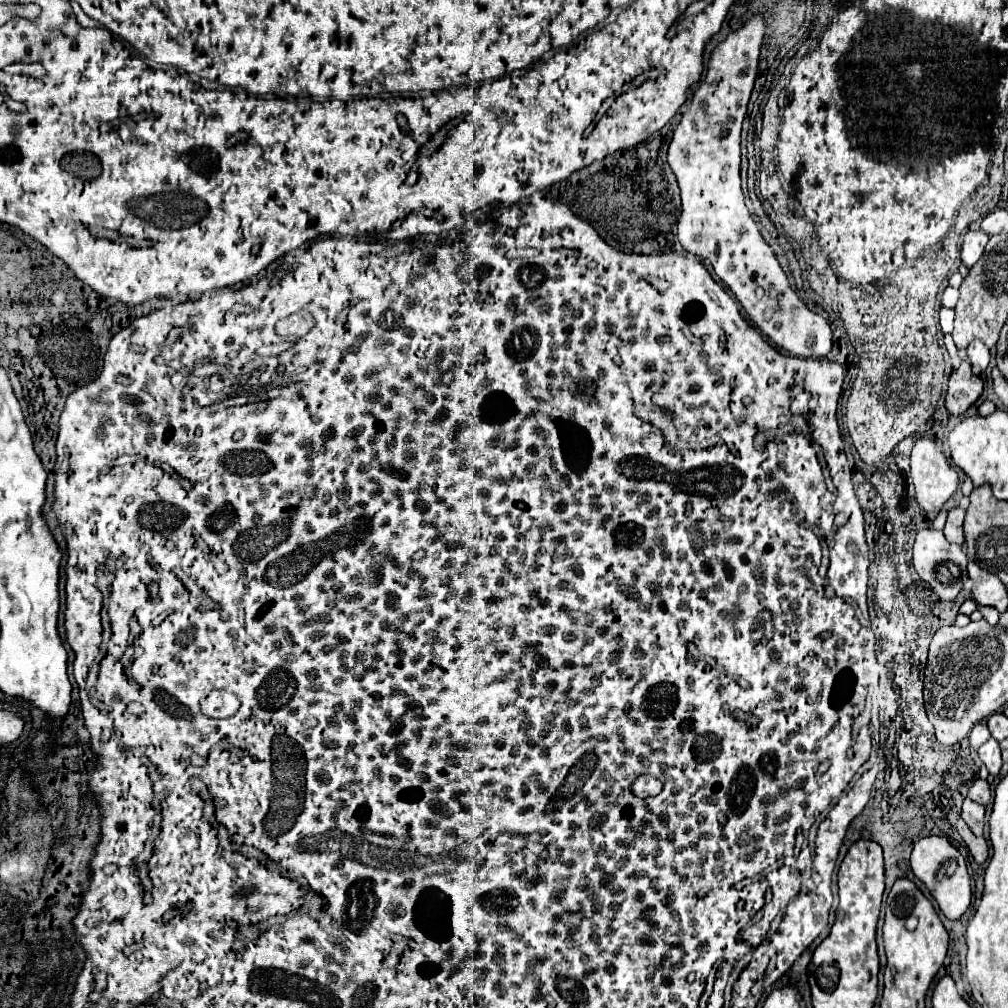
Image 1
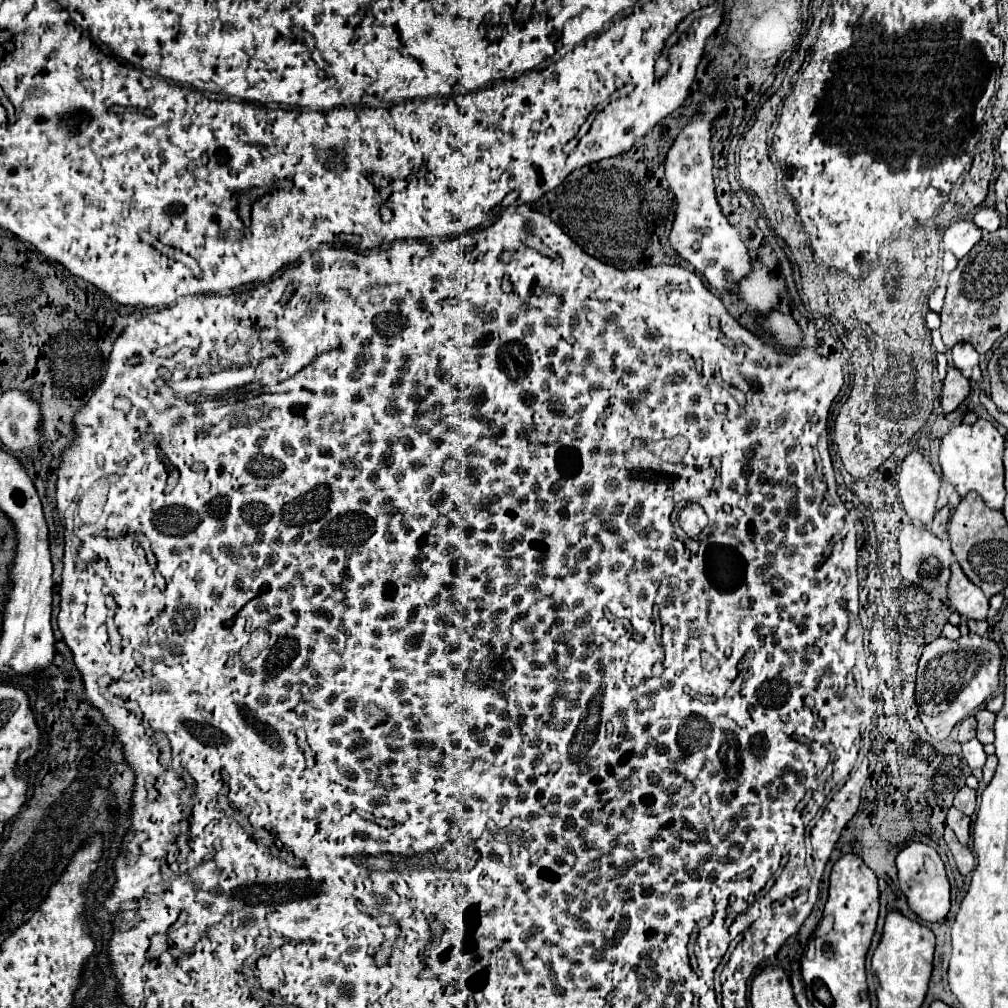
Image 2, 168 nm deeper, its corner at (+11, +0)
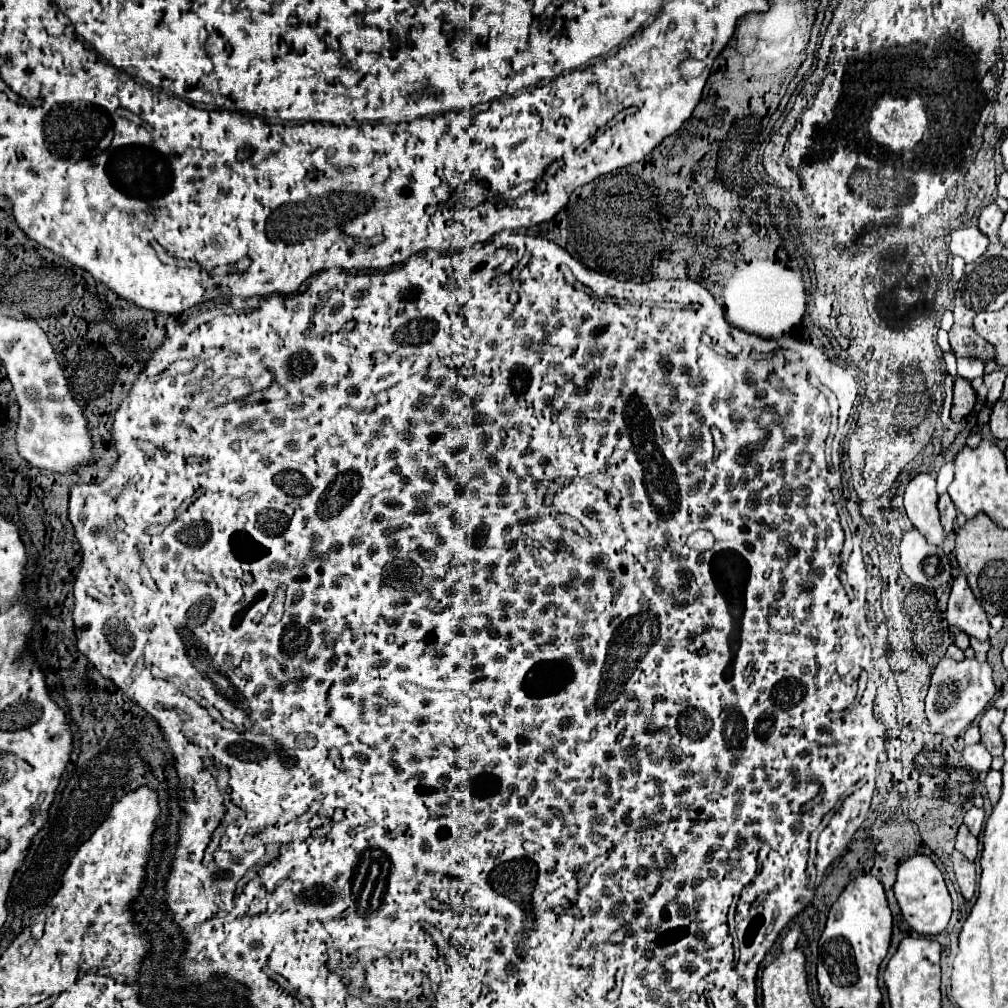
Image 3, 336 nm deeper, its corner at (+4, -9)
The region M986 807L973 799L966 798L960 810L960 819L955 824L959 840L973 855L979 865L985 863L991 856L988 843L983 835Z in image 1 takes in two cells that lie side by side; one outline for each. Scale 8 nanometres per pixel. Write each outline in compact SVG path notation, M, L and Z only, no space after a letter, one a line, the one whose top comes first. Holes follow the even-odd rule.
M966 798L961 806L960 818L963 818L963 821L967 823L967 826L974 835L982 836L985 812L986 807L982 803L977 803L973 799Z
M963 818L957 820L955 829L959 836L959 840L968 848L971 855L973 855L972 858L974 861L978 865L985 863L988 860L988 857L991 856L985 837L974 835L967 826L967 823L963 821Z

